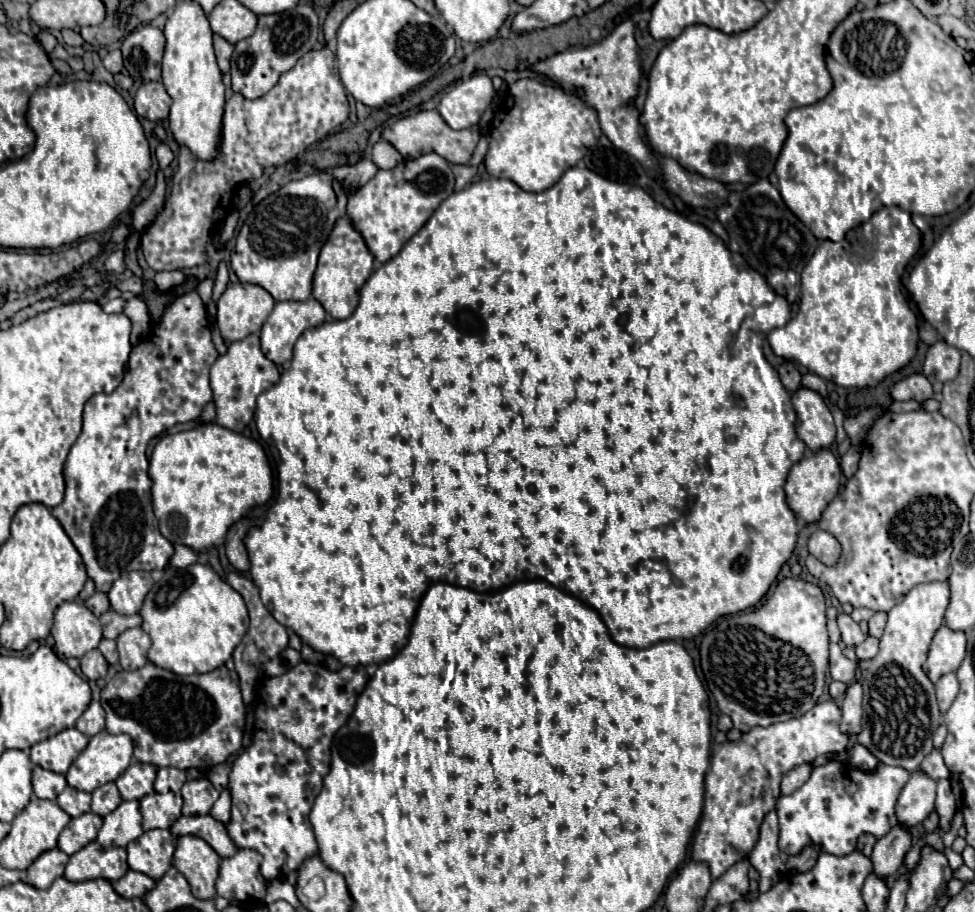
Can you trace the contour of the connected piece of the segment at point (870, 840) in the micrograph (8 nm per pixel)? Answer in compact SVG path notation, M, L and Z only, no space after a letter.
M862 834L862 836L858 838L858 850L860 850L864 856L870 856L870 854L872 854L874 844L876 844L876 836L872 836L872 834Z

